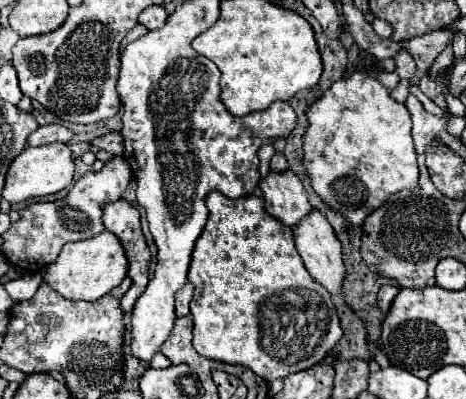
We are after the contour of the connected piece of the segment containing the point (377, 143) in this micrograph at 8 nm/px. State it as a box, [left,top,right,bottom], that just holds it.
[304,72,418,224]

